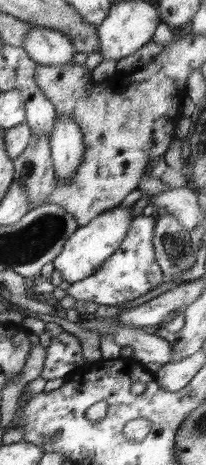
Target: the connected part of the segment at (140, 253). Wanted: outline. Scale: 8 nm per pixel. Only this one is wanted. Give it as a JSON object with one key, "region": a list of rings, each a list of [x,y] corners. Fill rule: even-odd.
{"region":[[[138,215],[130,223],[125,239],[120,248],[94,273],[78,282],[70,284],[66,290],[68,296],[76,301],[95,302],[101,305],[114,305],[118,302],[133,301],[160,286],[166,278],[160,265],[156,262],[153,245],[156,215]]]}

